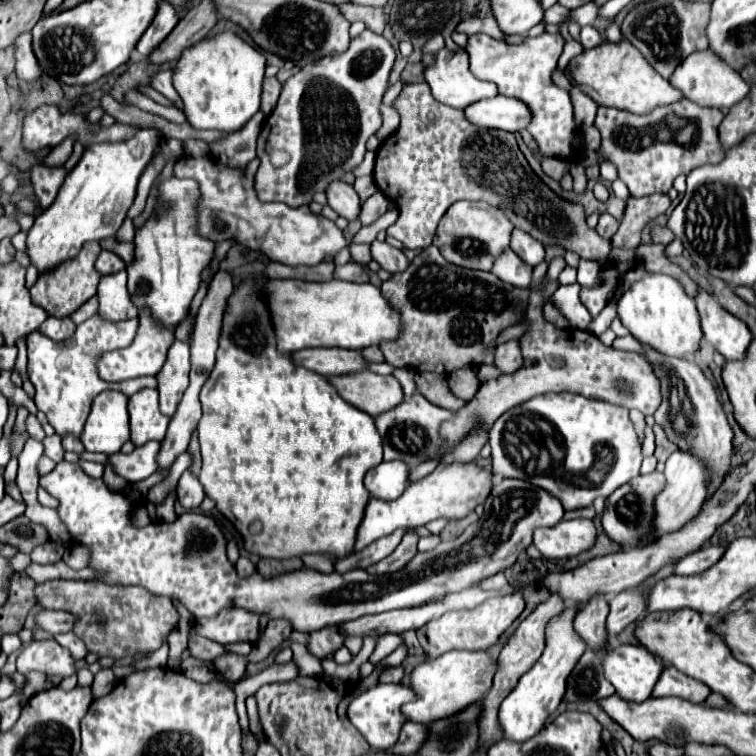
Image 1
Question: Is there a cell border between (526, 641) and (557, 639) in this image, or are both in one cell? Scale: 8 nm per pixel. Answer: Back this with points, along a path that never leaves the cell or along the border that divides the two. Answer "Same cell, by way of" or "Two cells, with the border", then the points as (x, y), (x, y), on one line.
Two cells, with the border (498, 716), (502, 701), (514, 690), (520, 677), (527, 673), (542, 656), (546, 648), (546, 629), (550, 621), (560, 616), (567, 609), (567, 605)

